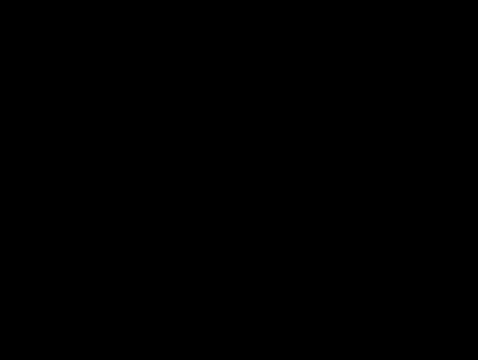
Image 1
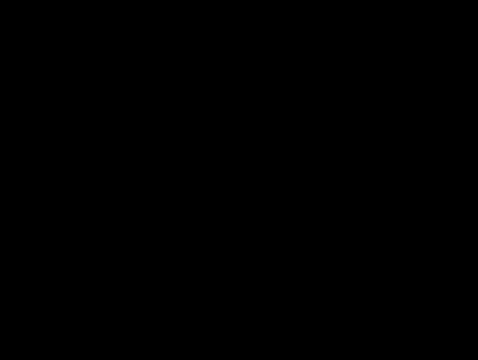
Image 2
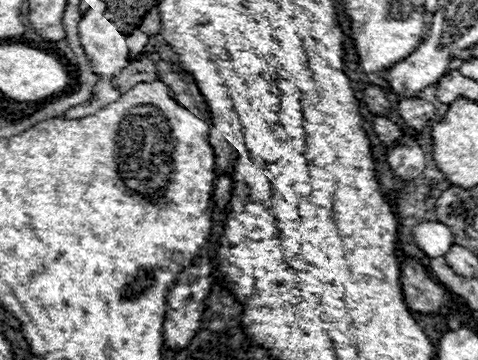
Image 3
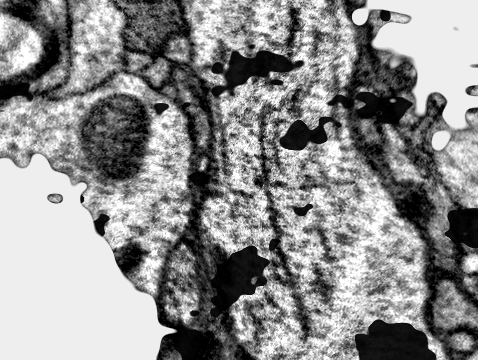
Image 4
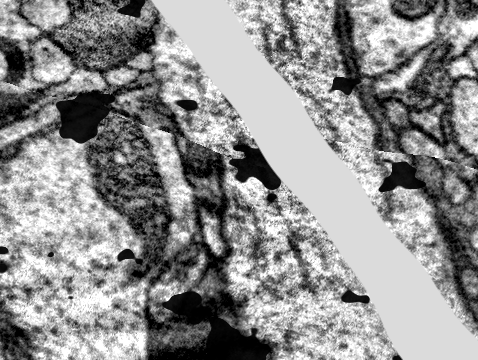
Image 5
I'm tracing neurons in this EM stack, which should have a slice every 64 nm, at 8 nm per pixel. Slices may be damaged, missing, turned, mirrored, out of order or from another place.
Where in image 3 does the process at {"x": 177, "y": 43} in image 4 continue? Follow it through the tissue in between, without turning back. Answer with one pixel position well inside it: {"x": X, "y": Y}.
{"x": 151, "y": 26}

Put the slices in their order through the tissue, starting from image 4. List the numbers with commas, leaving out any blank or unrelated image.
4, 3, 5

